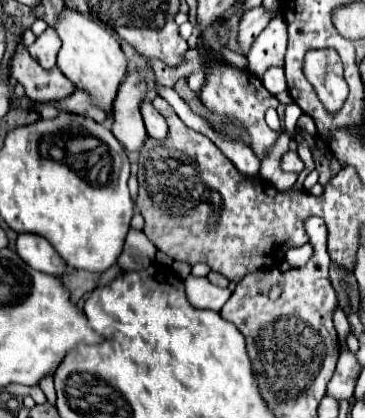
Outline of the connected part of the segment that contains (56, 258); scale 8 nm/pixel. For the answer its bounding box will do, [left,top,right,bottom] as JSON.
[16,233,68,275]

